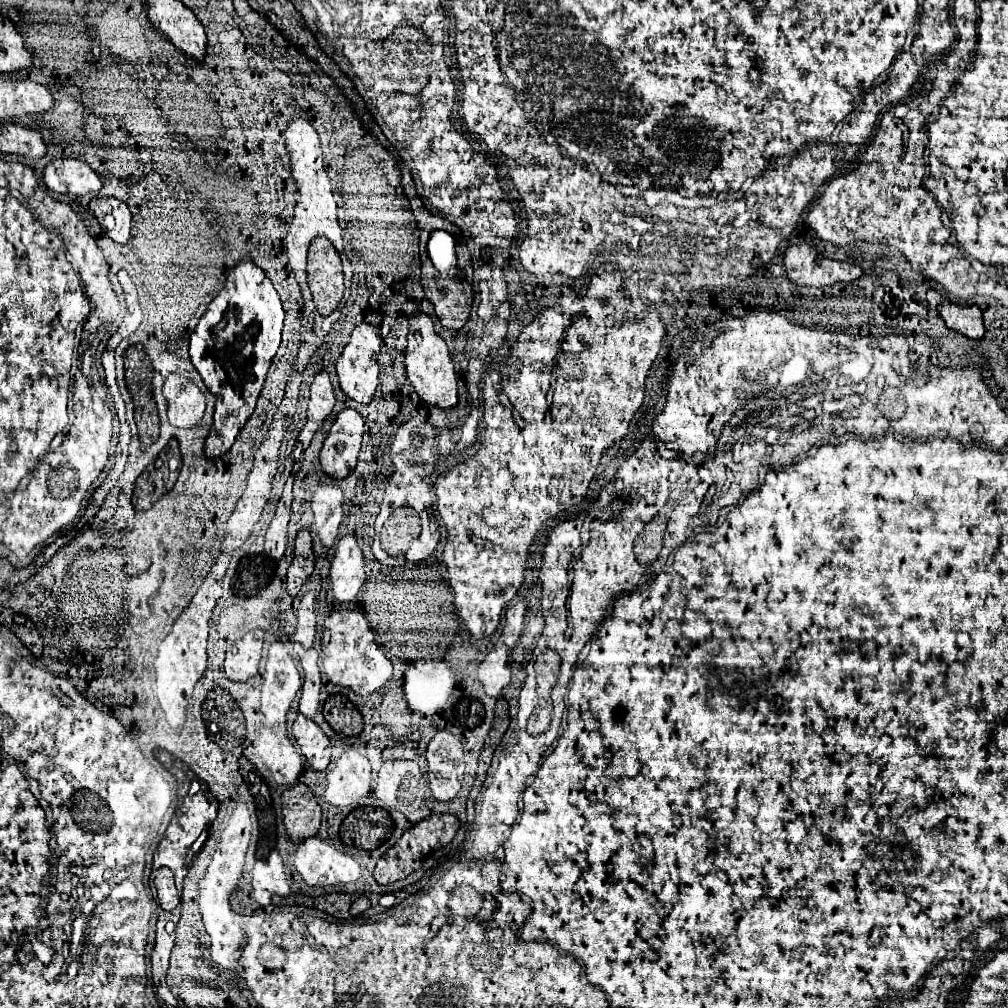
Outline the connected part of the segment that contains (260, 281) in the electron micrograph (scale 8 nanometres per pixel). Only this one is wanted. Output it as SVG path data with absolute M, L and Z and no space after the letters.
M245 258L229 270L223 290L209 302L199 324L191 332L191 362L219 402L215 404L213 428L205 438L207 458L221 458L227 454L239 430L253 414L271 358L281 342L283 318L285 310L271 280L251 258Z

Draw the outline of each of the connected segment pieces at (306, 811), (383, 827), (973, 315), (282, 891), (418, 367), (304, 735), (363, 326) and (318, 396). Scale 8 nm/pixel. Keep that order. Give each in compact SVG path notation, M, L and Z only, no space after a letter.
M297 784L283 792L283 822L295 844L317 834L321 826L321 806L305 784Z
M363 806L355 808L341 824L341 840L347 846L355 846L361 850L375 850L385 840L391 838L395 830L395 822L383 808Z
M949 300L939 302L939 314L945 320L945 324L967 336L967 338L983 338L985 336L985 324L983 324L983 312L973 304L973 306L959 306Z
M273 850L265 860L257 860L253 866L253 896L259 904L271 904L271 896L289 896L289 880L283 870L283 860Z
M417 312L415 314L415 328L421 330L421 338L407 338L405 348L405 370L409 382L415 386L415 392L427 402L441 408L451 408L457 404L457 374L453 368L453 360L445 340L435 332L431 316Z
M301 712L293 722L293 736L301 748L301 754L315 770L325 770L331 760L331 742L325 732Z
M361 322L349 336L349 344L337 360L337 374L341 390L361 402L369 404L377 388L377 356L369 356L369 340L379 338L373 324Z
M315 376L309 386L309 404L307 404L307 426L319 426L331 414L335 404L335 394L331 388L329 376Z

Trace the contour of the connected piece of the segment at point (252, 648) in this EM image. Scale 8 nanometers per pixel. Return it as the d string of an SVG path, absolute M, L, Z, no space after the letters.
M253 630L245 634L239 642L235 642L227 650L225 658L225 674L229 680L247 682L259 672L261 662L261 646L263 646L263 630Z

